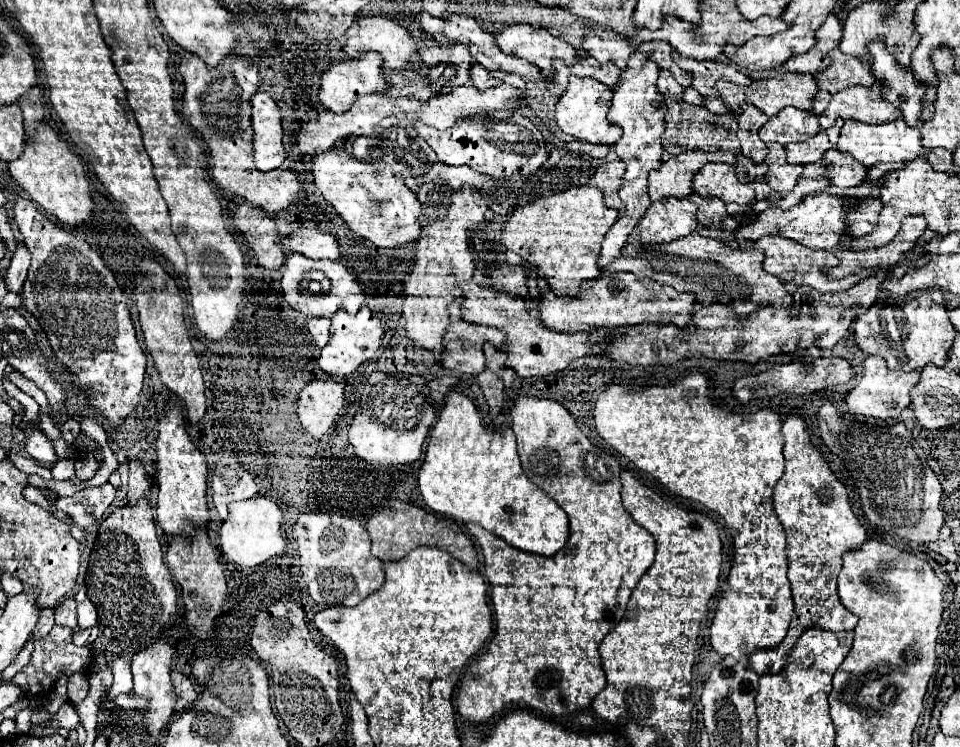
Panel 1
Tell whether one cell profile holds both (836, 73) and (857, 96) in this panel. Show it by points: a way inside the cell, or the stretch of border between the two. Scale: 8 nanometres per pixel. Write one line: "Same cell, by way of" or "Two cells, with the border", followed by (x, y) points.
Two cells, with the border (819, 116), (829, 107), (834, 95), (850, 87), (873, 87), (876, 83)

